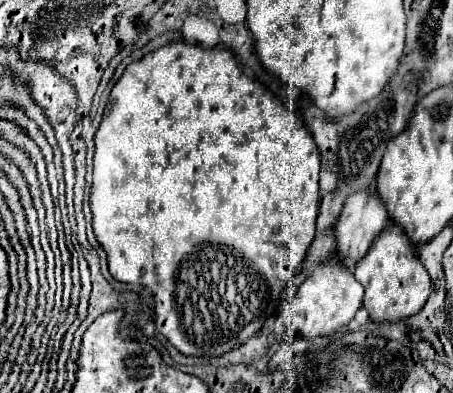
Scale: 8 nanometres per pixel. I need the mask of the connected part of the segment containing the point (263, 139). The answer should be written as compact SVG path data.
M183 40L169 42L125 68L121 80L111 90L109 108L105 110L101 126L95 134L91 194L93 228L99 244L107 252L109 272L113 278L141 284L153 292L157 332L163 334L181 354L219 356L259 332L263 322L277 312L277 300L315 238L315 218L319 212L319 160L321 154L317 144L299 116L289 112L271 92L267 92L261 82L249 80L239 68L231 50L223 46L205 48L201 44L187 44Z

